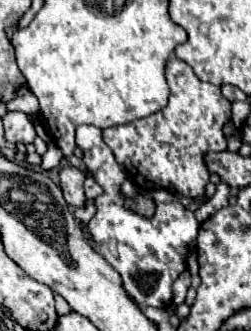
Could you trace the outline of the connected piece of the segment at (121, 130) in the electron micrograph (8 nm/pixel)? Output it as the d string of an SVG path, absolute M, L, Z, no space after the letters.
M170 57L170 61L166 63L166 79L170 85L170 99L164 109L160 109L158 113L150 117L130 121L126 125L108 127L102 131L102 135L104 135L106 145L112 149L118 165L122 165L122 169L126 171L126 177L138 189L144 189L144 191L152 191L152 189L172 191L174 189L188 199L196 199L204 195L204 187L210 181L210 173L204 163L204 153L226 151L226 139L222 133L222 125L230 119L230 101L220 93L220 87L200 81L194 75L192 67L186 65L178 57Z

